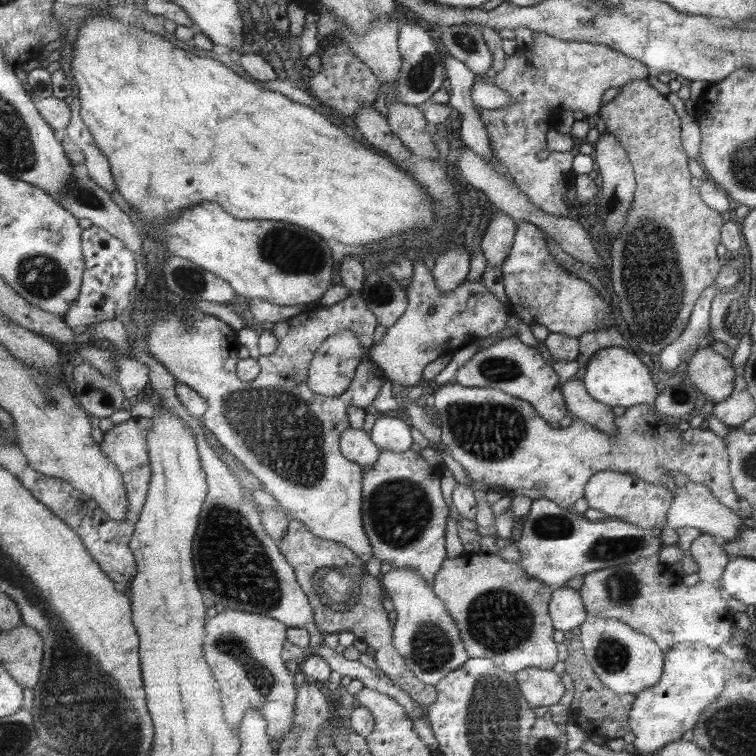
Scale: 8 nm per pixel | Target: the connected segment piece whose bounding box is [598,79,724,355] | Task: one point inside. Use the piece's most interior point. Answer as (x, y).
(664, 257)

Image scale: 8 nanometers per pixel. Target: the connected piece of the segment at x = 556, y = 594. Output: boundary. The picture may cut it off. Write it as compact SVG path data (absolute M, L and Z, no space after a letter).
M565 587L553 590L552 600L549 600L549 616L553 628L569 635L571 630L579 628L584 623L586 615L577 591Z

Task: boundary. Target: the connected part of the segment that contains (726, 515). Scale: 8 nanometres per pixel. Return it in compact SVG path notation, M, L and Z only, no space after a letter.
M689 481L683 487L676 486L672 504L668 508L668 519L664 527L676 529L683 528L683 526L697 528L701 534L712 536L720 544L723 544L736 538L740 534L740 528L744 525L741 522L741 516L717 500L710 492L710 488Z

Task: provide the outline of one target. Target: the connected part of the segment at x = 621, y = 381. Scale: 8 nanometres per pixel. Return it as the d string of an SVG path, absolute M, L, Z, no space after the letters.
M623 346L607 347L593 354L587 362L582 380L589 394L601 404L609 407L623 406L625 409L638 404L648 404L654 408L653 402L658 392L655 392L649 370L637 360L637 356L631 354L631 350L623 350Z

